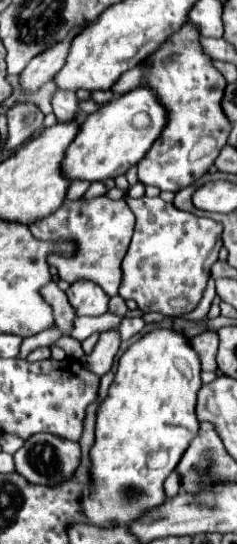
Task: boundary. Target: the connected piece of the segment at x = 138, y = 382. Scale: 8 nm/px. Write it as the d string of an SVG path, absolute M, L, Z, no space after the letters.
M158 327L142 335L132 343L118 361L118 371L110 385L106 401L96 415L96 441L90 451L90 495L84 497L84 511L98 527L126 527L138 519L140 513L160 505L164 501L164 479L178 465L186 447L198 433L198 419L194 413L196 393L202 387L200 381L200 357L192 349L190 339L176 329Z

